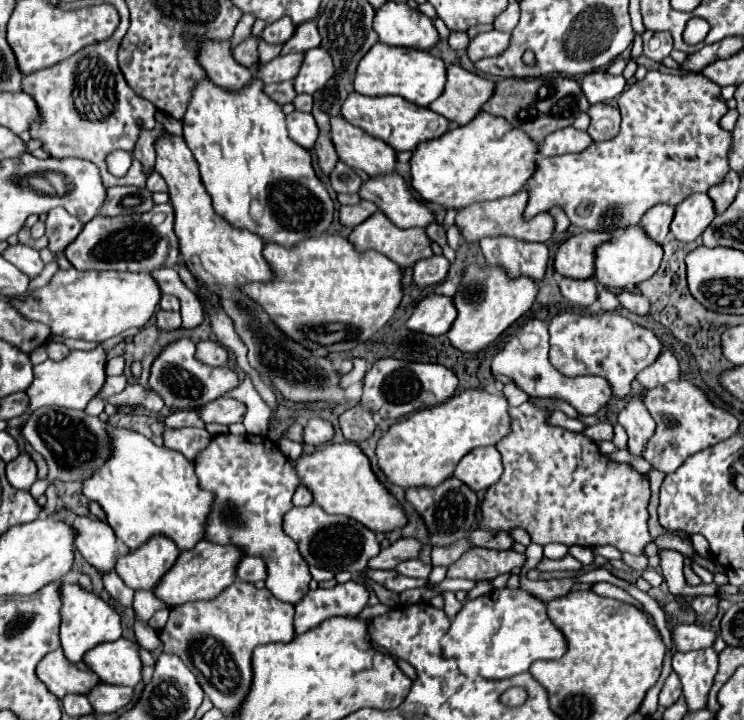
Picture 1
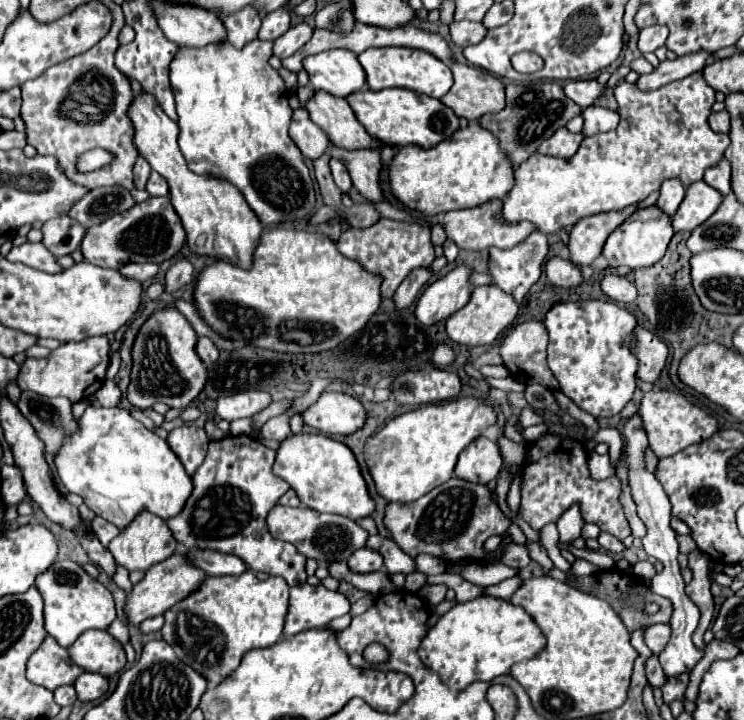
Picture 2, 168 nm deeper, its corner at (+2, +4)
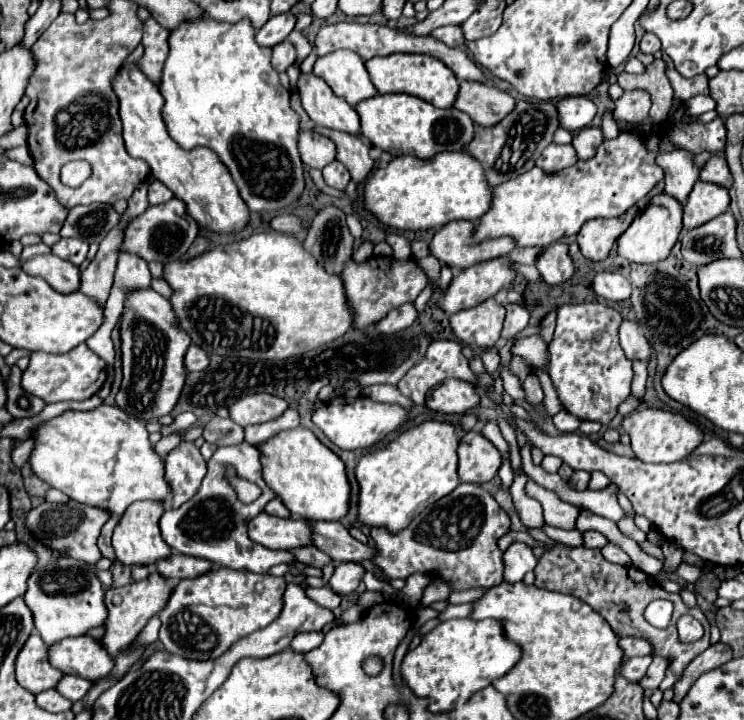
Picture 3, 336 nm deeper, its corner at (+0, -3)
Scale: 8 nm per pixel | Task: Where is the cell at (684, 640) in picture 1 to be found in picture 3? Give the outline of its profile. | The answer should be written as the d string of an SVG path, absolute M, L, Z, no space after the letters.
M624 637L620 639L620 647L624 651L624 657L638 657L638 655L652 655L652 645L646 639L636 637Z

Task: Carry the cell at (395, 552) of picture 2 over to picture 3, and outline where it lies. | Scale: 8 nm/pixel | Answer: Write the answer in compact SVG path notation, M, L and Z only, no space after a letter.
M306 521L312 527L312 545L330 555L336 563L360 561L374 555L374 547L356 541L338 521Z

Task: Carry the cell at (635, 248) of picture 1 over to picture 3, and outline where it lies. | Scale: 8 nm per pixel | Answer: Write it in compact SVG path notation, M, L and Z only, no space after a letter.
M676 199L650 203L618 239L618 255L630 263L656 263L668 255L682 231L682 205Z

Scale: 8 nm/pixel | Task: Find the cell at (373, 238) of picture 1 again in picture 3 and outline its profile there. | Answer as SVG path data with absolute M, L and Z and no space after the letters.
M372 257L366 263L346 263L342 271L344 293L348 295L348 305L352 311L352 329L366 329L368 325L382 319L390 309L414 301L428 279L424 271L414 261L398 261L390 257Z

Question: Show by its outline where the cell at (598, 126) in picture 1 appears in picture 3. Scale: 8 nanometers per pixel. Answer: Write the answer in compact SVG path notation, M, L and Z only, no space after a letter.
M586 127L586 129L578 131L578 135L572 141L572 145L578 153L578 159L582 159L582 161L592 159L596 155L596 149L600 143L602 143L602 131L594 129L594 127Z

